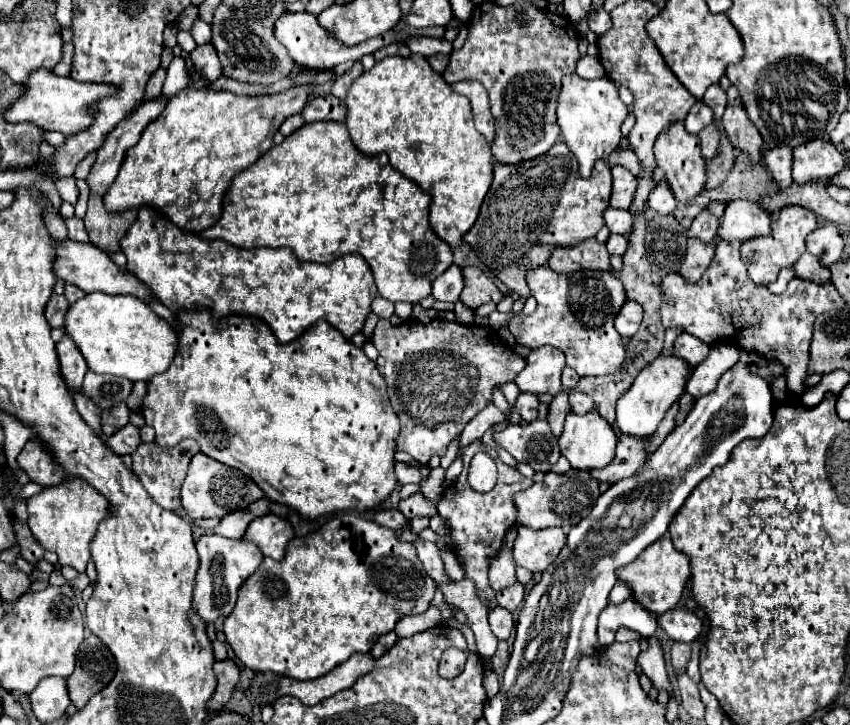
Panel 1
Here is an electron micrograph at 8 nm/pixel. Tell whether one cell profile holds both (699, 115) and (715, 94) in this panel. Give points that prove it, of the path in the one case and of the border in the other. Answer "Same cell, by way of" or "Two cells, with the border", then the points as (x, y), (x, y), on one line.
Two cells, with the border (702, 100), (702, 102), (706, 106), (709, 106), (713, 110), (714, 123)

